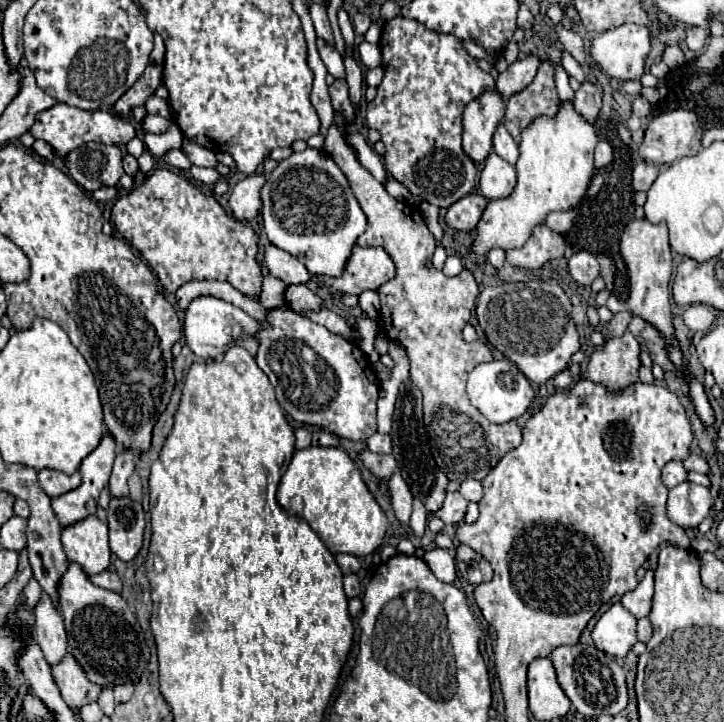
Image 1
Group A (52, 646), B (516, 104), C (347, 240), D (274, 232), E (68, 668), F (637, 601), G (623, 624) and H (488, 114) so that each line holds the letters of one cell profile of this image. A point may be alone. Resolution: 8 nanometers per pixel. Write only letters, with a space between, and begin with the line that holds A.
A
B
C D
E
F
G
H

